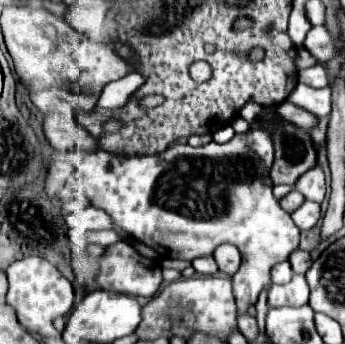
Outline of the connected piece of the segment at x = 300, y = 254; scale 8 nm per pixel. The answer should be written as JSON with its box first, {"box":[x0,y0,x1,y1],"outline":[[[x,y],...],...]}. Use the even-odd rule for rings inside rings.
{"box":[290,249,312,275],"outline":[[[296,249],[296,251],[290,255],[290,265],[292,265],[294,273],[302,273],[302,275],[304,275],[304,273],[310,269],[310,265],[312,265],[310,253]]]}

